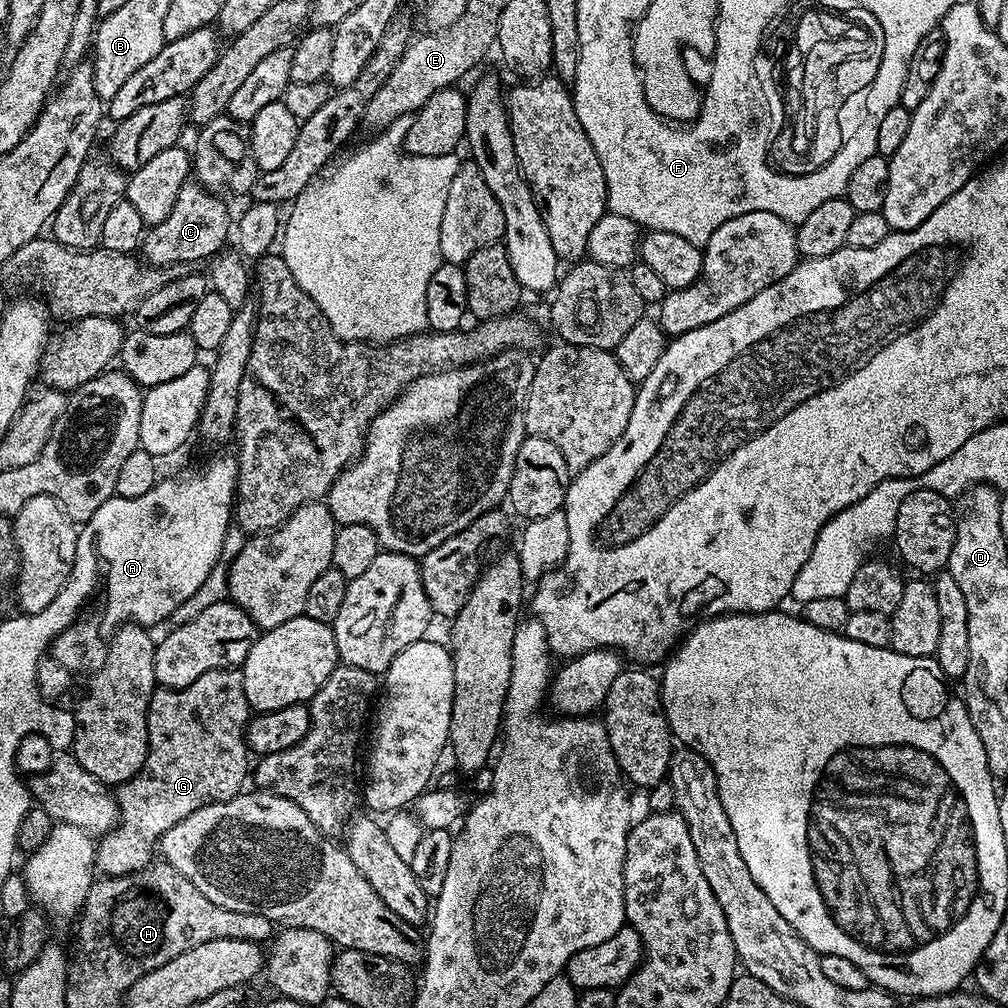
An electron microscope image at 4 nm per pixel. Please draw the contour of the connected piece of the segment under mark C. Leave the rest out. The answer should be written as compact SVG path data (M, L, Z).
M189 182L178 190L174 210L162 222L151 225L142 241L142 256L153 266L169 264L195 265L195 260L207 261L225 247L224 239L230 236L228 208L217 193L209 192L199 182Z

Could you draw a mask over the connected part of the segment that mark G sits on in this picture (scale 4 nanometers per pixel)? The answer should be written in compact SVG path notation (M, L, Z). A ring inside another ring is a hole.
M239 667L215 668L185 688L157 687L152 693L148 707L146 762L142 770L134 774L134 778L115 789L120 825L99 837L96 844L95 867L105 877L125 876L127 872L147 868L153 863L160 836L166 834L170 826L178 826L182 818L194 814L194 810L202 806L234 798L245 787L244 779L250 776L250 749L246 739L250 709L246 702L246 690L242 686L243 677L244 673Z

